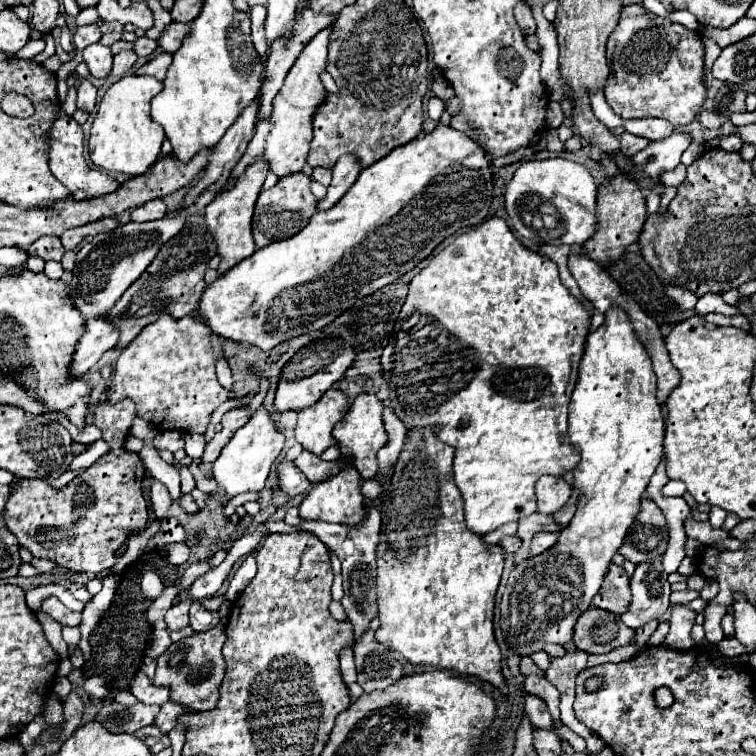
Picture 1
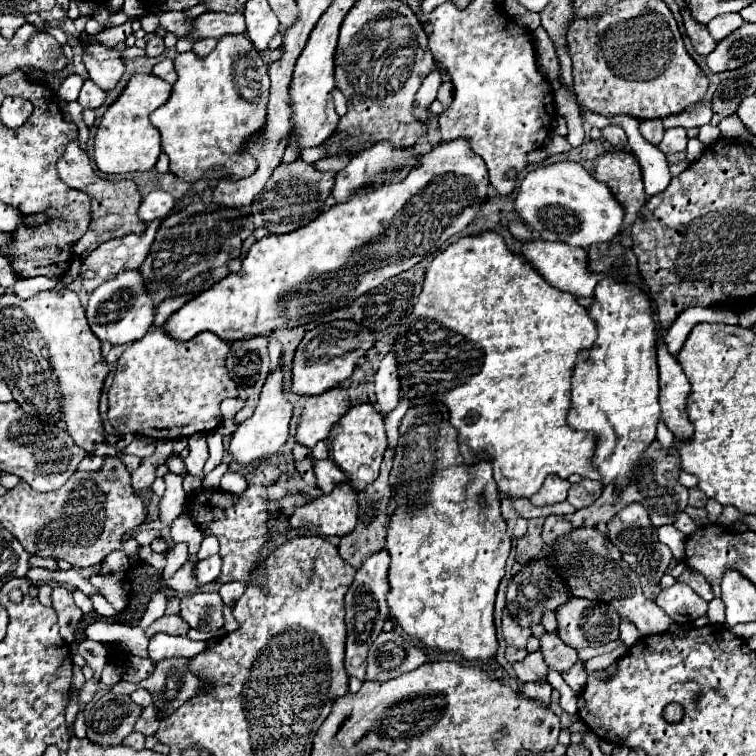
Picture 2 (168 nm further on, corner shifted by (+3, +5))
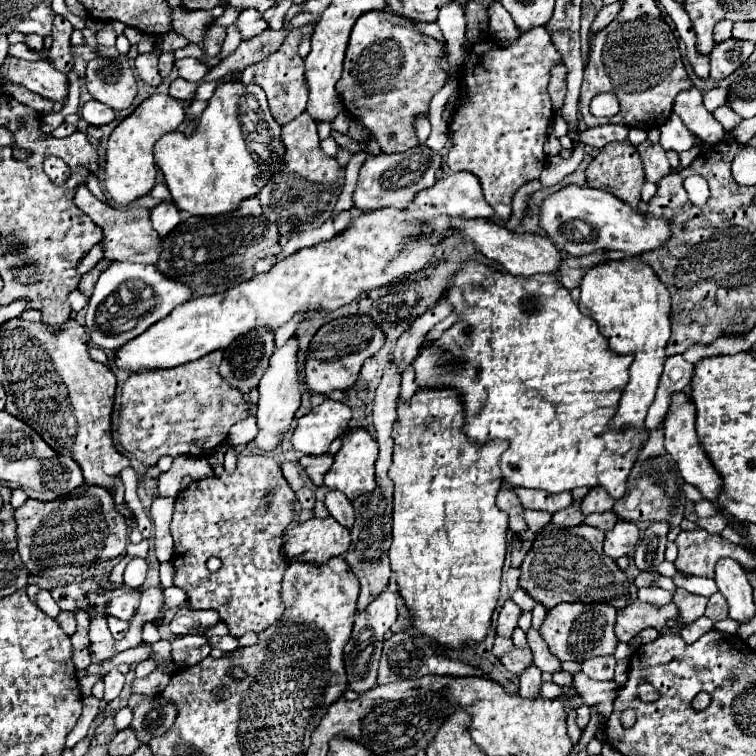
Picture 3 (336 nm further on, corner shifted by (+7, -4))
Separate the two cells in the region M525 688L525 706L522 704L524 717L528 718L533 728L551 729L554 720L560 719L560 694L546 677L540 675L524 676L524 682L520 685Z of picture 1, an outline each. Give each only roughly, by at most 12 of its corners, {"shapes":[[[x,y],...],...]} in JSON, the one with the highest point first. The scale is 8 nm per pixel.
{"shapes":[[[545,673],[524,676],[523,693],[545,700],[560,719],[560,694]],[[525,694],[524,717],[533,728],[551,729],[545,700]]]}

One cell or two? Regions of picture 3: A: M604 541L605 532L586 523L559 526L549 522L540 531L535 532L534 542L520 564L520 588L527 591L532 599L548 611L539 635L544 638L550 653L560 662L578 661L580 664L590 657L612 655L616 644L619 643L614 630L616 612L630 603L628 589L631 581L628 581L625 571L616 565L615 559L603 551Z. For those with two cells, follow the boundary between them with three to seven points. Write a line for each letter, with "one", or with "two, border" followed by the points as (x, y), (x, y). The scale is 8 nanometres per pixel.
A: two, border (616, 610), (606, 602), (577, 601), (570, 603), (560, 602), (548, 611)

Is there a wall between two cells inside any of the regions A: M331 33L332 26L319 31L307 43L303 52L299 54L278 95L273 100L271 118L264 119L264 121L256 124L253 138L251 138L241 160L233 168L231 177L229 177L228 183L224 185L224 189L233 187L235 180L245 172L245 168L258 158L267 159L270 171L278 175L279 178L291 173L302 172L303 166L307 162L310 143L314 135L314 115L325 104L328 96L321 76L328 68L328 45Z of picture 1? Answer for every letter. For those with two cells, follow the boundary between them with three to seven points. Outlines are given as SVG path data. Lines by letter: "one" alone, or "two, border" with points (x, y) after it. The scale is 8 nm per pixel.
A: one

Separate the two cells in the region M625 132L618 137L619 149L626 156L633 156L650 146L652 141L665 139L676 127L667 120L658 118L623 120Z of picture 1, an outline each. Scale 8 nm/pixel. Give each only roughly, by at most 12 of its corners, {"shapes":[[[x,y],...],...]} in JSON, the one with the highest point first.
{"shapes":[[[658,118],[623,120],[622,127],[633,135],[665,139],[676,130]],[[625,131],[618,137],[619,149],[633,156],[650,146],[650,139]]]}

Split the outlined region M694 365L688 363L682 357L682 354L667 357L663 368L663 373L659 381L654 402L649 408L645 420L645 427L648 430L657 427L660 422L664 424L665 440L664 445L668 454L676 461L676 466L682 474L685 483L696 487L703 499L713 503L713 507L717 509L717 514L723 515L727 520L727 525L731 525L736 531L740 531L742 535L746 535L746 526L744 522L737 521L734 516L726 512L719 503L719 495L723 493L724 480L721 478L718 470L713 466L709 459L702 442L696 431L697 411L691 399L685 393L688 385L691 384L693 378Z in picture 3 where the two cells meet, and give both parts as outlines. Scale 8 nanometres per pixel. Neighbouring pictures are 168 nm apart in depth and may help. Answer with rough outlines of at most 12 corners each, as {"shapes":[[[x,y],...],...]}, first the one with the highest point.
{"shapes":[[[682,354],[666,358],[648,430],[665,420],[672,396],[691,384],[694,365]],[[685,392],[672,396],[664,445],[685,483],[696,487],[742,535],[719,503],[724,480],[696,431],[697,411]]]}

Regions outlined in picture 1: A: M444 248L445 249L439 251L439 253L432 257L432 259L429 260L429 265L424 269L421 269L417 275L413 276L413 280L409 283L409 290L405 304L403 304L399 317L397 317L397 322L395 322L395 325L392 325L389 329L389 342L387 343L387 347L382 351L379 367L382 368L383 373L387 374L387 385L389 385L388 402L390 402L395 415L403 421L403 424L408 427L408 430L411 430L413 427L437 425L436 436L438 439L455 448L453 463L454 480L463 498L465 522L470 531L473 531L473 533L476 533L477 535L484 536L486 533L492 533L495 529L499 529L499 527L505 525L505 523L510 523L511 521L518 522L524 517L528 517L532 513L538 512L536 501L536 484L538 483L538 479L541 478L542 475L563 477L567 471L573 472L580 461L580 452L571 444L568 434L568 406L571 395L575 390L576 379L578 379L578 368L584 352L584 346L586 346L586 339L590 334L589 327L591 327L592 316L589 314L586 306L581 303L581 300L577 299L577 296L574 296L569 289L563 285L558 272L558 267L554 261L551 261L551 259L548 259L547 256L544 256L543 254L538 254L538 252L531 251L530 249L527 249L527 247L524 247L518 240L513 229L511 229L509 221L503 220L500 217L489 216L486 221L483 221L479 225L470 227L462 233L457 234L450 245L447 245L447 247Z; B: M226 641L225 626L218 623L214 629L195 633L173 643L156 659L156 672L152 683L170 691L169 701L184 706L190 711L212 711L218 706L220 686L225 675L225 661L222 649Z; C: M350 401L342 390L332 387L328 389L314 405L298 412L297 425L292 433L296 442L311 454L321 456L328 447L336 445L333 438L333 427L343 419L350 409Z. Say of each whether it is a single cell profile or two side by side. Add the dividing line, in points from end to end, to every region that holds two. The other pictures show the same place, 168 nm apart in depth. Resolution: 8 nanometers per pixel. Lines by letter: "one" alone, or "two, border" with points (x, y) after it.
A: one
B: one
C: one

